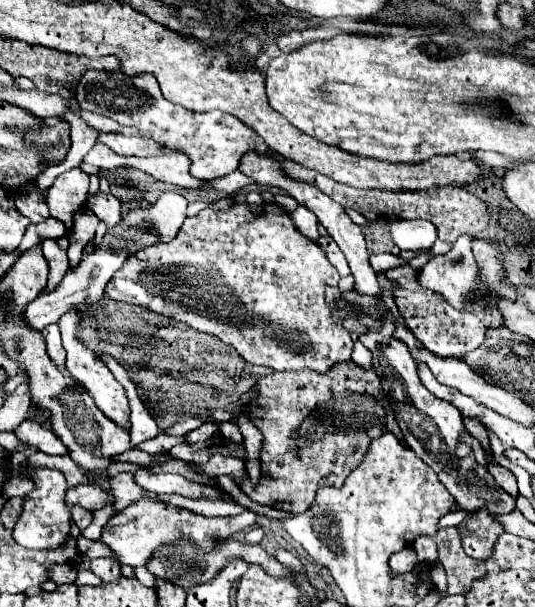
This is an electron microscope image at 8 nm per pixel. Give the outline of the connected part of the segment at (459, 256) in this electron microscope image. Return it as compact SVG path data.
M470 235L458 237L450 253L434 257L420 273L420 283L444 295L452 307L464 307L464 303L472 297L472 291L478 287L476 261L472 259L470 241Z

